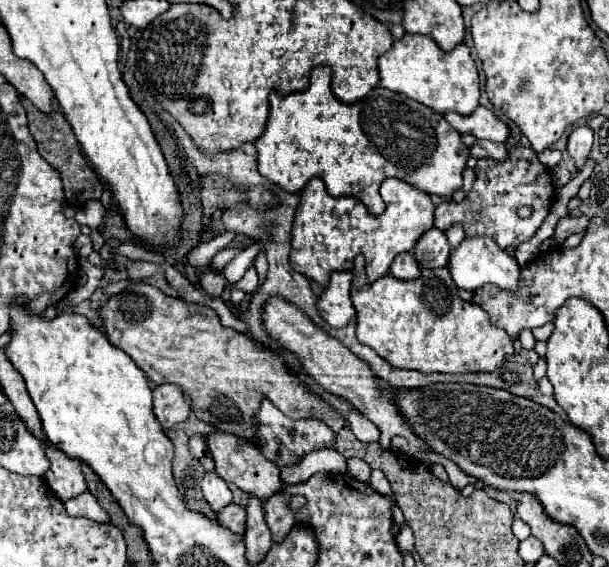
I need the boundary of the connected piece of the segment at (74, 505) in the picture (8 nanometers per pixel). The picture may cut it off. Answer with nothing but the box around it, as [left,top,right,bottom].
[65,492,109,522]

